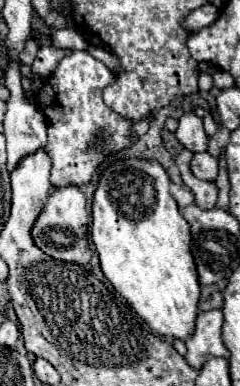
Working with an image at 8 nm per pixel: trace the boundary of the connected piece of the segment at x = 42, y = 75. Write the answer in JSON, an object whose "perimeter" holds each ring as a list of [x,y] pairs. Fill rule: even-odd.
{"perimeter":[[[41,47],[39,49],[39,53],[37,53],[37,59],[35,59],[35,63],[31,65],[31,71],[33,71],[33,75],[37,77],[37,79],[47,79],[51,73],[53,73],[53,69],[59,65],[59,61],[65,57],[65,55],[69,55],[71,51],[69,49],[55,49],[55,55],[53,55],[53,47]]]}

